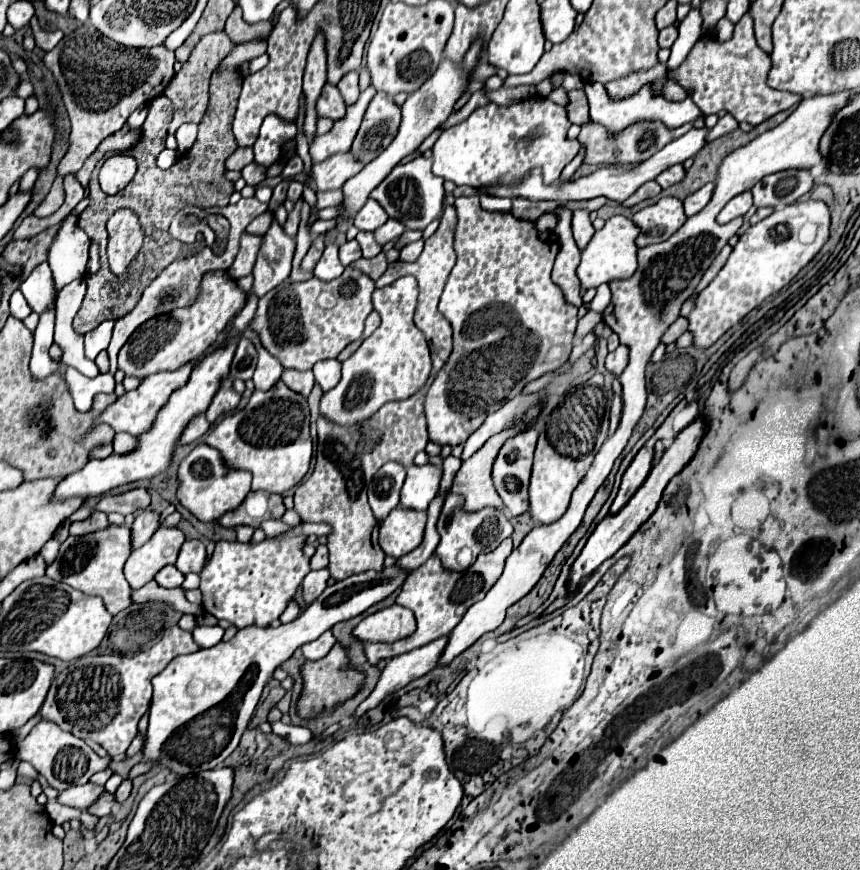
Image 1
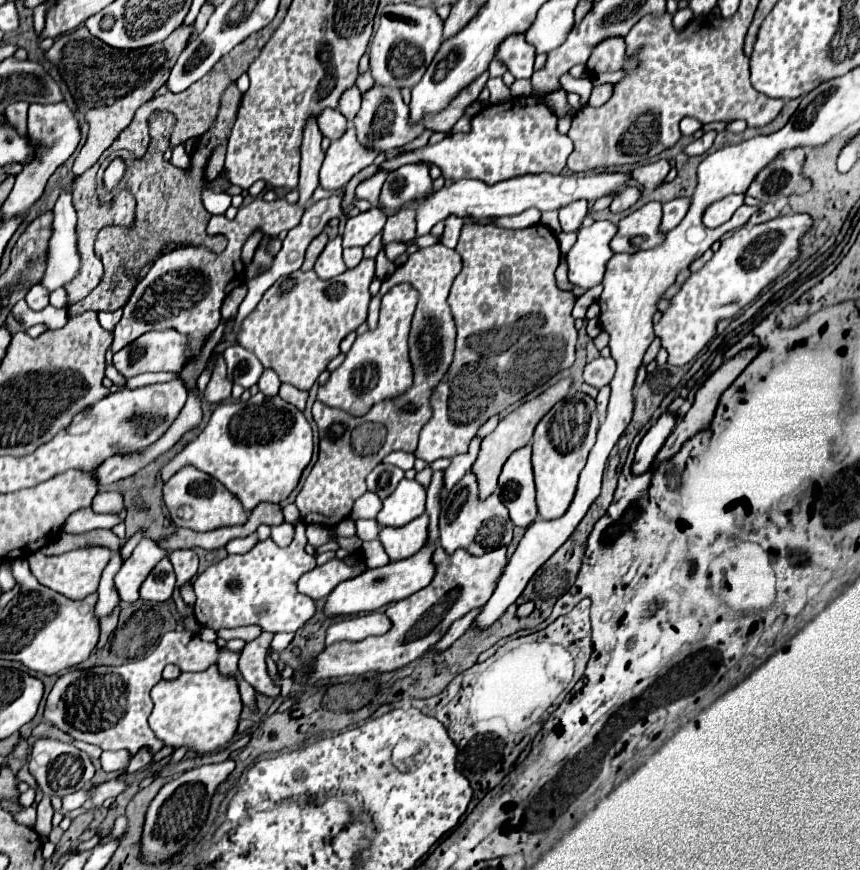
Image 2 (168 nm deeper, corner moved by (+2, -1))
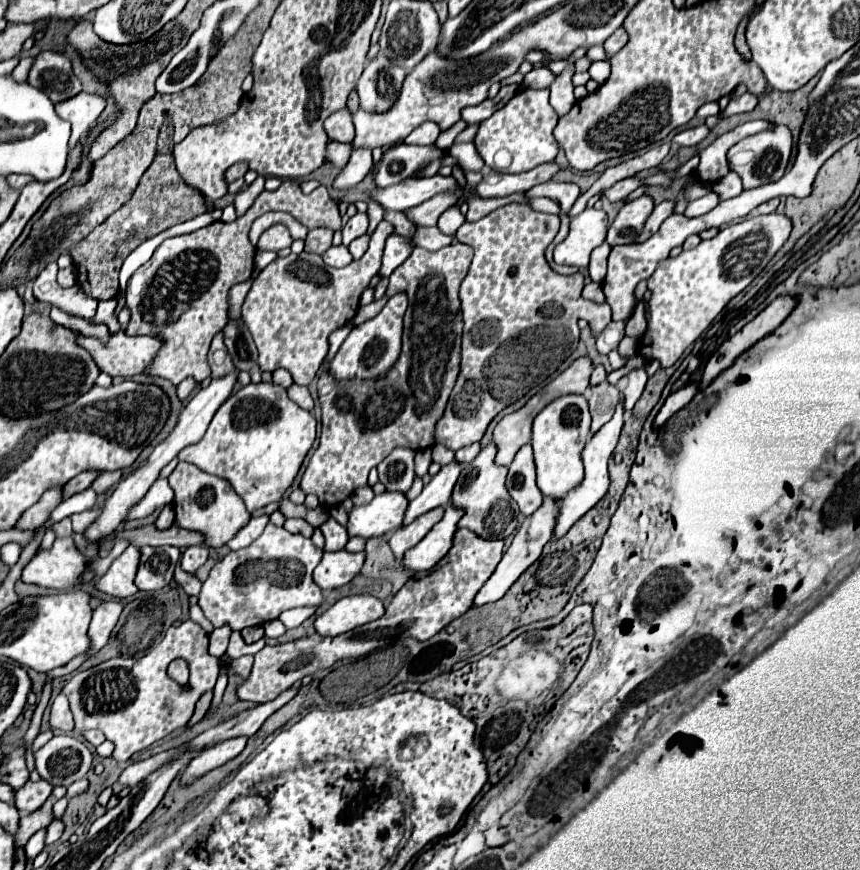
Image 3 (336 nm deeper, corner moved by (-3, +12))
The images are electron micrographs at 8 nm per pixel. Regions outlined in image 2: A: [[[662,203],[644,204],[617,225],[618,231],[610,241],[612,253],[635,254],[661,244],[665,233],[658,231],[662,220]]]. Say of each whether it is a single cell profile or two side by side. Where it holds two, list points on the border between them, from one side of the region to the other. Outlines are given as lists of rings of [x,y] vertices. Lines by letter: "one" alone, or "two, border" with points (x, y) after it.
A: one

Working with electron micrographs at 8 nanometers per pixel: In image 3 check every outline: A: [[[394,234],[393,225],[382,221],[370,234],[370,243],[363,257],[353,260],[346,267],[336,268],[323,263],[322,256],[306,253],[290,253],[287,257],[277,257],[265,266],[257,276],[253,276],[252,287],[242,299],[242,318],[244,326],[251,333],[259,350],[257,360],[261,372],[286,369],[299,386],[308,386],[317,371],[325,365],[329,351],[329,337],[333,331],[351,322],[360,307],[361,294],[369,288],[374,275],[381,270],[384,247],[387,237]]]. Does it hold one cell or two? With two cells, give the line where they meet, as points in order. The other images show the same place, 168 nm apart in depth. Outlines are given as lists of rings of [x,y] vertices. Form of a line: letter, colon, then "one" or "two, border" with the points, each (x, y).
A: one

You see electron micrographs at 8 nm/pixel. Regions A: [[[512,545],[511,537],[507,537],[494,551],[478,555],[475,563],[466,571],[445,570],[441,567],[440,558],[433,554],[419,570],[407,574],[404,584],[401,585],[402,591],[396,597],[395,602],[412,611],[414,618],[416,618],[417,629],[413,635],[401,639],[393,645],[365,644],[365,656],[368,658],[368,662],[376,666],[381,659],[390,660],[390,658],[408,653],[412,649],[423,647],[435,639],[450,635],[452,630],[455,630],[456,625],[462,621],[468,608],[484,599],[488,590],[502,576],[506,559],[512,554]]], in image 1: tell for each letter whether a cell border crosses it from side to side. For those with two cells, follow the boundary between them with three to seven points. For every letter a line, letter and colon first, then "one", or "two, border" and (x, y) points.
A: one

